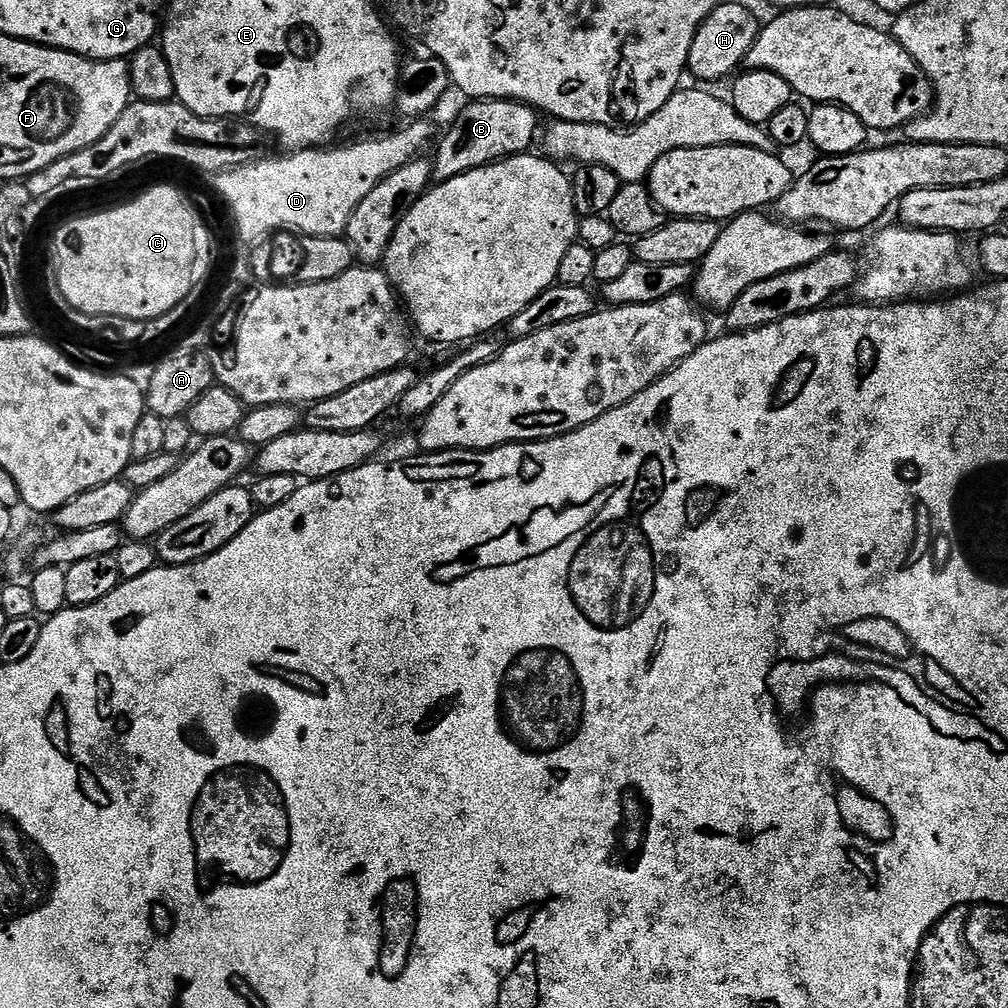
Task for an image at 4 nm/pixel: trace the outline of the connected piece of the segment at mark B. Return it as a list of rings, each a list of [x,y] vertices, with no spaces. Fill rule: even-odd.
[[[472,100],[456,116],[456,121],[448,128],[448,133],[439,137],[435,145],[436,156],[431,157],[432,178],[436,184],[444,184],[450,178],[458,178],[470,170],[484,168],[498,160],[506,160],[510,156],[527,153],[532,143],[537,143],[538,133],[541,131],[541,113],[528,104],[519,104],[517,100]]]

